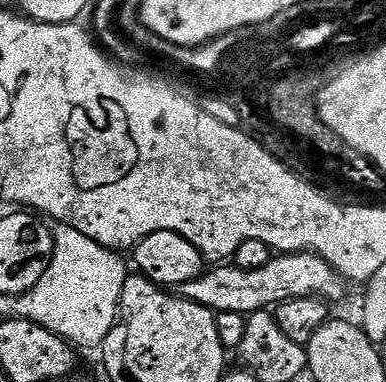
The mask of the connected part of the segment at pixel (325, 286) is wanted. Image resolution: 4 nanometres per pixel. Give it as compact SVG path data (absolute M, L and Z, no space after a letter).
M279 254L265 268L242 270L233 264L219 264L208 269L197 280L189 280L177 288L179 297L221 312L237 312L250 316L258 310L271 310L285 300L321 298L339 300L345 293L345 279L316 254Z

